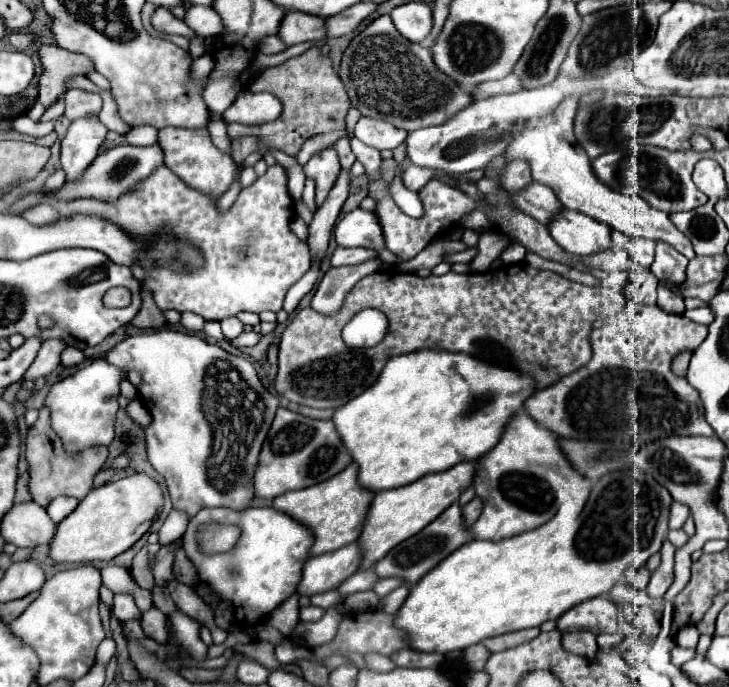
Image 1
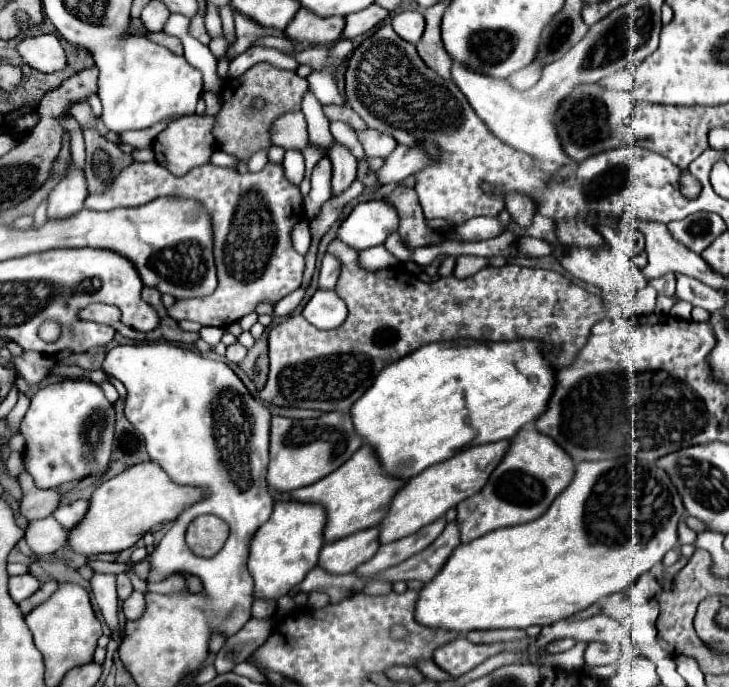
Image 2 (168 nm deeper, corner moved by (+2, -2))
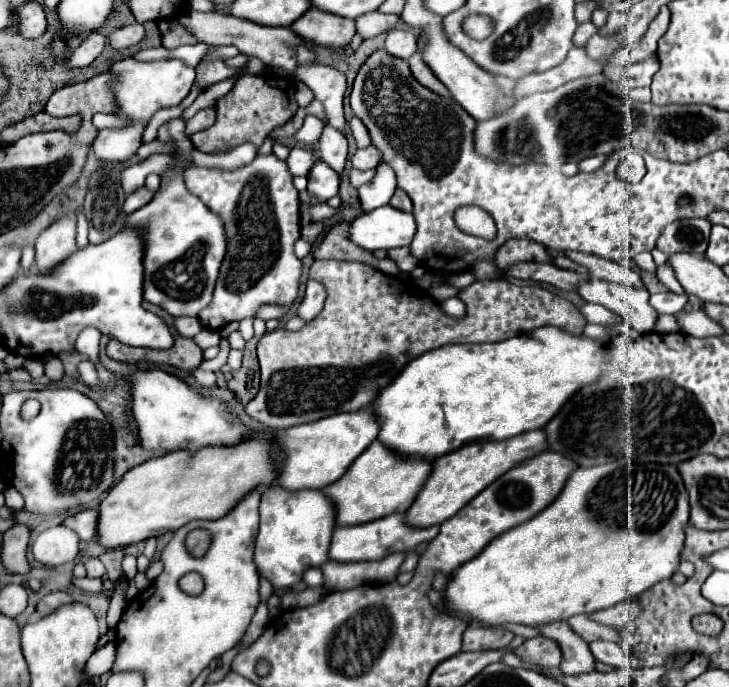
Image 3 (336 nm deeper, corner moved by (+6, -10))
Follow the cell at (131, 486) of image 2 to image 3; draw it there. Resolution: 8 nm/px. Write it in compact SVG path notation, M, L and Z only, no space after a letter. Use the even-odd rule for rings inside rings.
M256 432L242 446L206 446L194 454L176 450L152 458L114 484L102 500L98 512L98 542L106 548L118 548L148 540L162 532L176 532L192 520L218 520L226 516L254 486L274 484L274 458L266 450L266 442L274 432Z

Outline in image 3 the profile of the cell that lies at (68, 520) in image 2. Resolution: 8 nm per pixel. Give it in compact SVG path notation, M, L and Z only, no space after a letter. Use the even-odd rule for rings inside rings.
M82 510L64 520L64 526L74 530L82 542L96 540L96 526L98 526L98 510Z

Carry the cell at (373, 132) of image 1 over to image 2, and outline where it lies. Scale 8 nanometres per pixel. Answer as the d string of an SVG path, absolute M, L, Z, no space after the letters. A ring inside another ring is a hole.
M356 130L358 134L358 140L362 142L364 146L364 152L374 158L374 156L380 156L380 158L388 158L388 154L394 150L394 146L398 146L394 142L394 138L390 138L390 134L382 134L378 130Z

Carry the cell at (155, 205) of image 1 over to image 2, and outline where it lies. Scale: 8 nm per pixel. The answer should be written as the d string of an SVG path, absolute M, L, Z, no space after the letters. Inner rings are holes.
M132 162L130 166L126 166L126 170L122 170L122 174L118 174L118 178L114 178L114 182L110 182L110 186L104 192L88 194L84 208L88 208L88 210L136 208L136 206L148 204L148 202L152 202L156 198L164 198L164 196L190 198L190 200L200 202L206 208L210 222L212 222L214 260L216 260L216 268L218 268L216 290L206 298L180 298L180 300L176 300L166 310L170 314L170 318L174 318L174 320L186 318L186 320L194 320L202 326L224 328L228 324L234 324L242 316L254 312L258 304L268 302L274 306L278 300L288 296L292 290L300 288L306 264L304 264L304 256L294 250L292 240L290 240L290 232L292 232L292 226L298 220L302 220L302 216L304 216L302 196L300 196L300 190L286 180L282 164L268 162L260 172L246 172L246 174L238 174L236 168L220 168L214 164L204 164L204 166L190 170L186 176L176 178L158 162Z

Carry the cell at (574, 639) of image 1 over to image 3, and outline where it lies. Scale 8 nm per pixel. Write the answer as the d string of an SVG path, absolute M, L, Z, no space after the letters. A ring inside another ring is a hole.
M544 636L524 640L524 644L514 650L514 654L518 654L518 658L522 662L536 664L542 668L558 668L562 662L562 654L560 654L558 644L550 638L544 638Z

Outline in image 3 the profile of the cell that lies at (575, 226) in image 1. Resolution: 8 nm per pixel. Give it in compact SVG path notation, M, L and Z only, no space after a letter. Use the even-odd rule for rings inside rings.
M590 280L590 282L580 284L578 294L586 302L600 304L600 306L608 308L610 312L616 312L620 318L628 320L634 326L634 330L640 334L656 330L658 314L648 304L646 290L630 290L622 284Z

